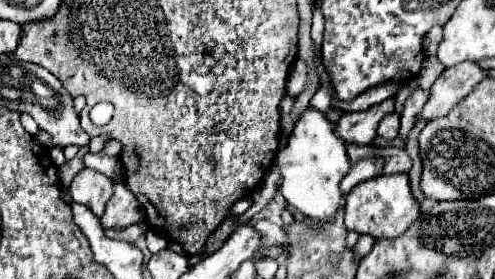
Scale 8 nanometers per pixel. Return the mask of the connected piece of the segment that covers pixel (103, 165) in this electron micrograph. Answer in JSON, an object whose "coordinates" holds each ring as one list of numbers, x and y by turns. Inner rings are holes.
{"coordinates":[[103,152,87,153,87,155,83,157,83,165,85,165,85,167,93,167,93,169,109,175,109,177,113,175,113,169,115,169,115,165,118,165,118,163,118,158,114,159]]}

